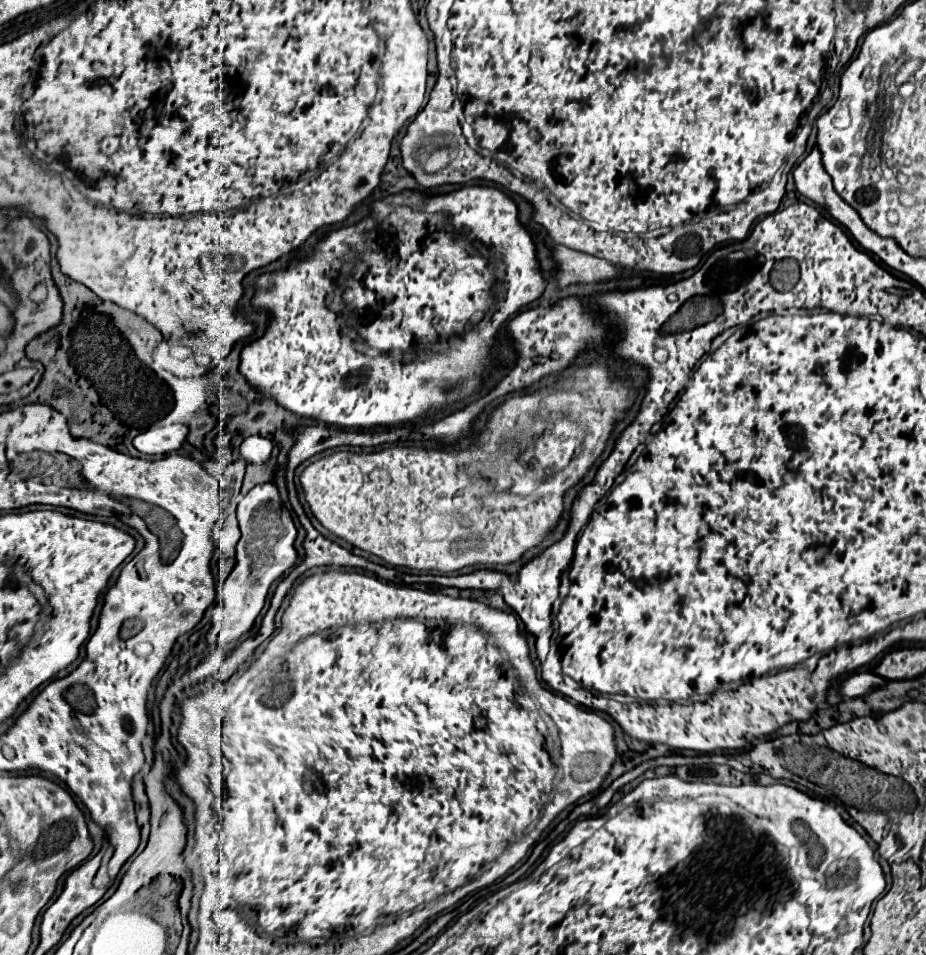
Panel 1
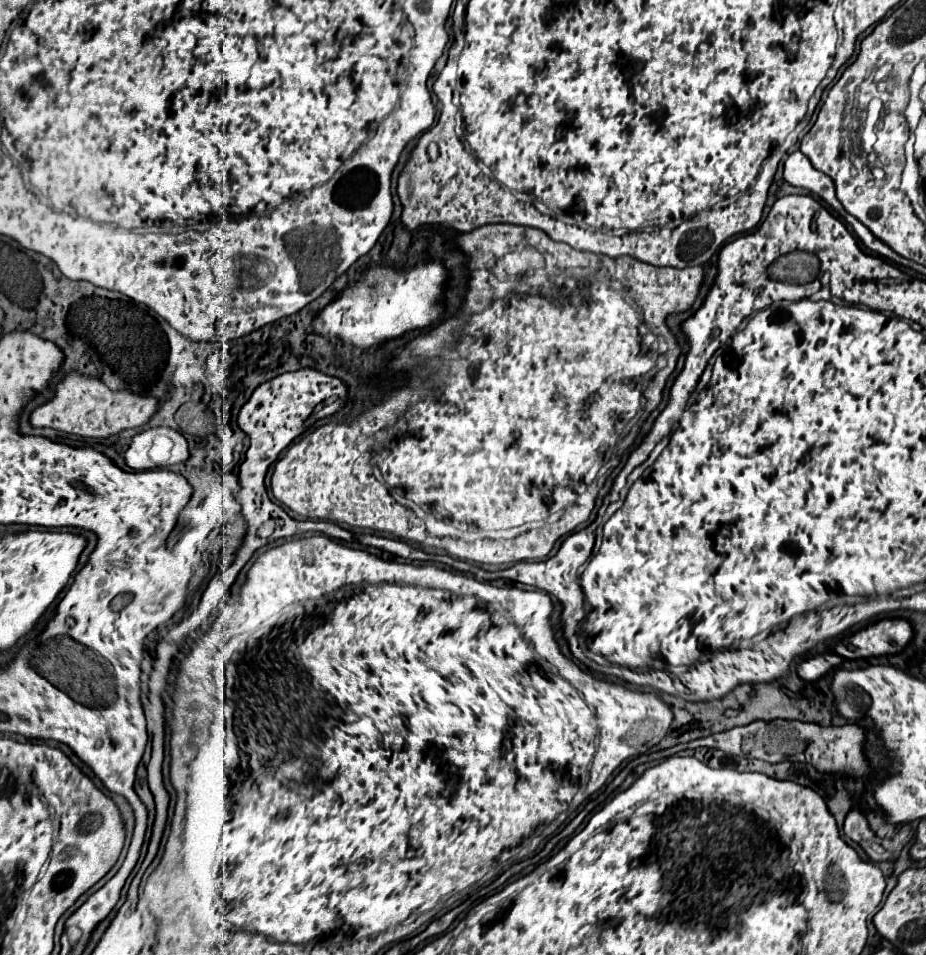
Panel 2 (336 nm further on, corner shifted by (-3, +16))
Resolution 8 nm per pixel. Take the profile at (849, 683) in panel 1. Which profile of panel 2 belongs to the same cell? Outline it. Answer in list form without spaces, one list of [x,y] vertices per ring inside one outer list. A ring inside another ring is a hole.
[[[825,652],[825,654],[817,654],[817,656],[811,656],[807,660],[803,660],[799,666],[797,666],[797,674],[801,680],[807,680],[807,682],[815,682],[819,680],[821,676],[825,676],[829,670],[841,666],[843,658],[837,656],[837,654],[831,654],[831,652]]]

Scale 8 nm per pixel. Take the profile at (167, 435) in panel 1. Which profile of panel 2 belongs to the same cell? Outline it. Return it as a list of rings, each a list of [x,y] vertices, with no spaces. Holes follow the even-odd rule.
[[[151,428],[133,436],[125,452],[125,464],[137,472],[181,464],[187,458],[187,440],[171,428]]]

